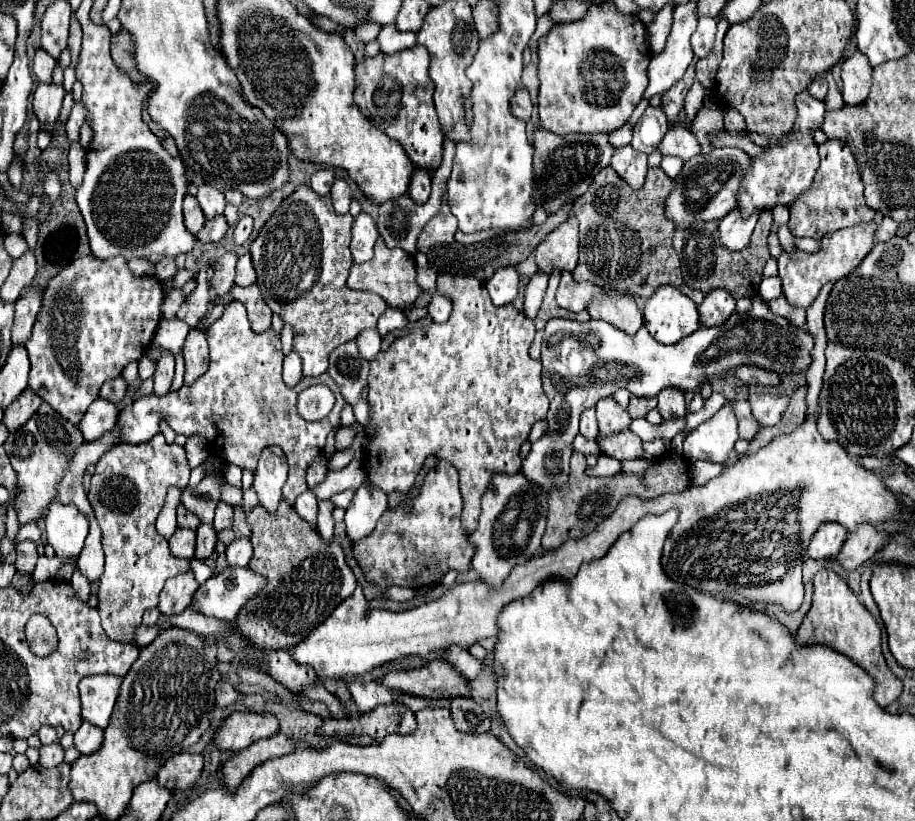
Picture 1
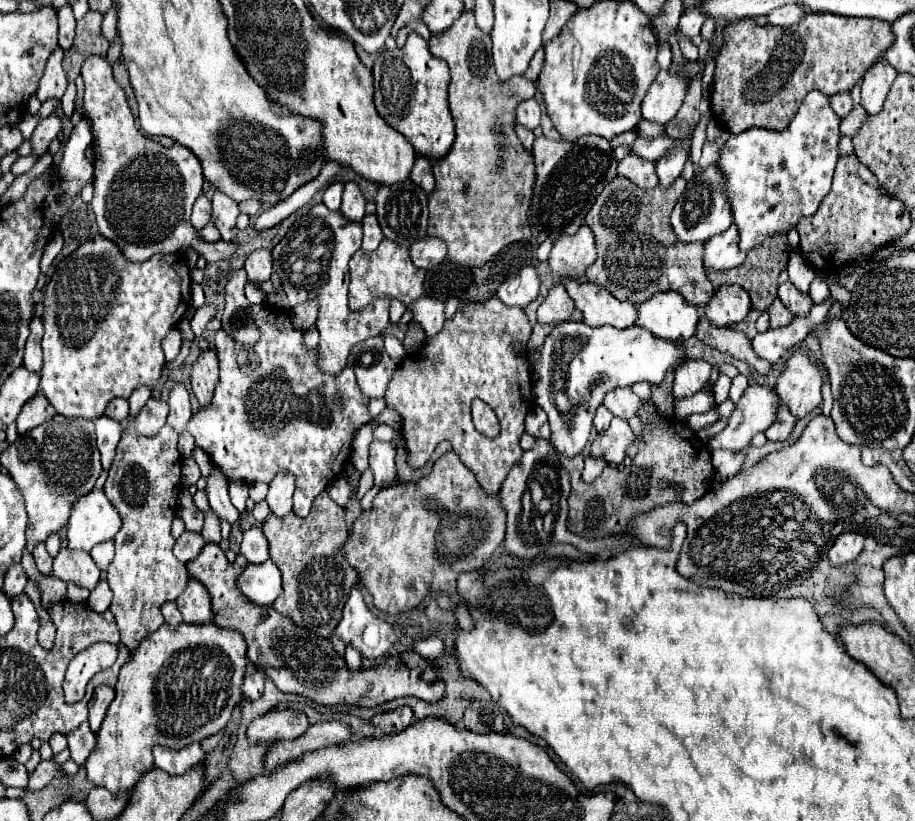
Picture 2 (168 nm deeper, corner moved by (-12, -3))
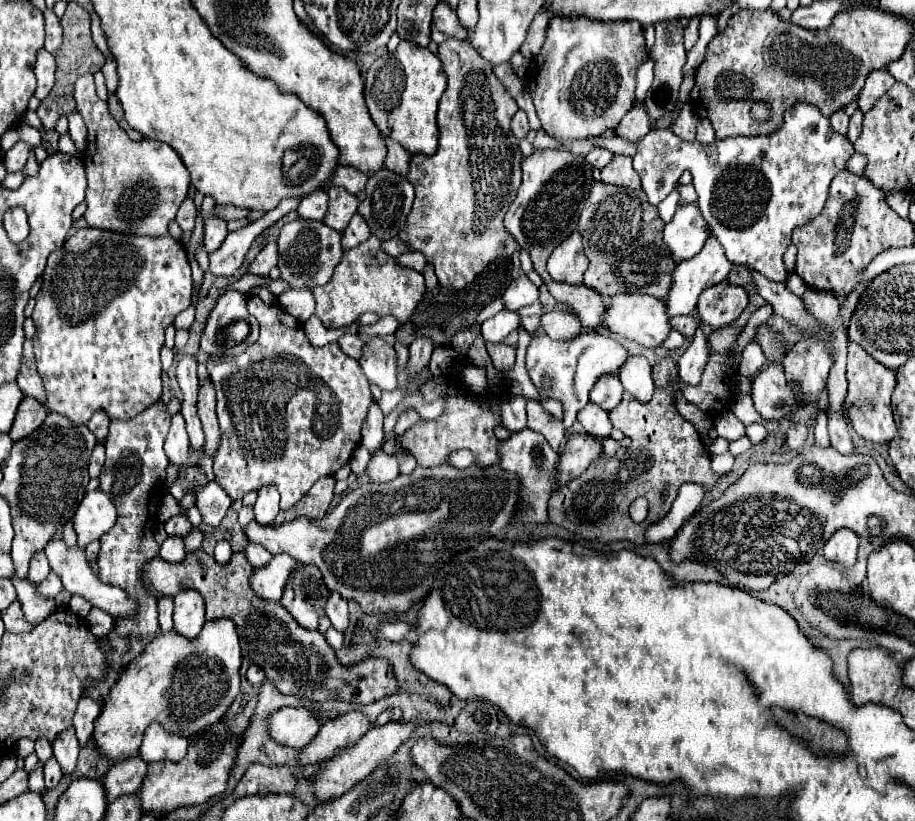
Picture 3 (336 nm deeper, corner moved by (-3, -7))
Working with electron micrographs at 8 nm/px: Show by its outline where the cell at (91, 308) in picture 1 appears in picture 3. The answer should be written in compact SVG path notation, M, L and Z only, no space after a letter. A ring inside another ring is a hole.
M81 228L77 230L57 252L53 252L47 258L47 268L43 272L43 286L35 298L35 310L33 310L33 324L37 328L33 336L33 346L35 346L35 360L37 360L37 370L43 378L45 386L45 406L49 412L67 416L71 422L77 424L87 424L89 418L93 416L95 410L103 408L109 418L131 418L143 412L147 406L157 402L161 398L161 360L159 352L163 348L165 340L165 328L173 324L175 316L183 312L191 304L191 268L187 260L187 252L181 246L181 242L173 240L171 236L161 236L161 238L139 238L139 236L125 236L125 234L115 234L107 230L97 230L97 228Z

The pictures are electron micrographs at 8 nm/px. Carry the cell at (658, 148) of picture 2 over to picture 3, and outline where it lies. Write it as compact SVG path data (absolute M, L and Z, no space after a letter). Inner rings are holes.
M595 148L595 150L591 150L591 152L585 156L585 160L587 160L591 166L597 166L597 168L607 166L607 164L611 162L611 158L615 158L615 154L609 152L609 150L605 150L605 148Z

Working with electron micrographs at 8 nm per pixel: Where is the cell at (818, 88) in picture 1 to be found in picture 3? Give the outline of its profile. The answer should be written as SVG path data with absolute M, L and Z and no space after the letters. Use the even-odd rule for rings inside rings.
M841 108L841 110L837 110L837 112L835 112L835 114L833 114L829 120L831 120L831 126L833 126L833 128L835 128L839 134L845 134L845 132L847 132L849 116L845 114L845 110L843 110L843 108Z

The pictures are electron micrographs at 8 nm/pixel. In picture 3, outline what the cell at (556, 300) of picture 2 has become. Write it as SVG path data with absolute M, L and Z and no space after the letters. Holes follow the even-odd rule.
M551 310L541 316L541 326L547 336L555 340L567 340L581 332L579 318L569 310Z

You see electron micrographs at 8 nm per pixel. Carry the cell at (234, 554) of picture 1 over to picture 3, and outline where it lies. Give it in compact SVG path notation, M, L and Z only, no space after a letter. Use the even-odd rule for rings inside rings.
M247 542L245 556L247 556L251 566L265 566L271 560L271 552L265 550L263 546L255 546L253 542Z

